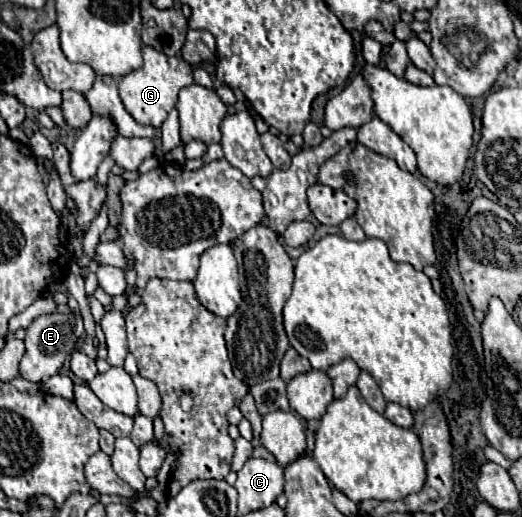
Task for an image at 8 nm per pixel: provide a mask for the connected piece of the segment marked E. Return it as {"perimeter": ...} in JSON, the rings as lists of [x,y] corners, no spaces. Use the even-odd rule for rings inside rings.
{"perimeter":[[[49,314],[49,316],[39,316],[33,320],[33,324],[27,328],[25,336],[25,346],[27,352],[23,360],[19,362],[19,374],[21,378],[43,384],[47,382],[53,374],[59,372],[59,368],[65,364],[65,360],[71,356],[77,338],[83,334],[83,320],[75,314]]]}

